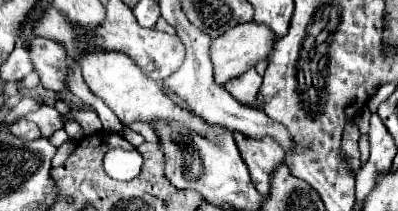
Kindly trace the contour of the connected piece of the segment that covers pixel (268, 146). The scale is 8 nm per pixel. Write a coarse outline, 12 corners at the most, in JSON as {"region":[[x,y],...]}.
{"region":[[234,133],[254,181],[266,181],[286,155],[272,139]]}

